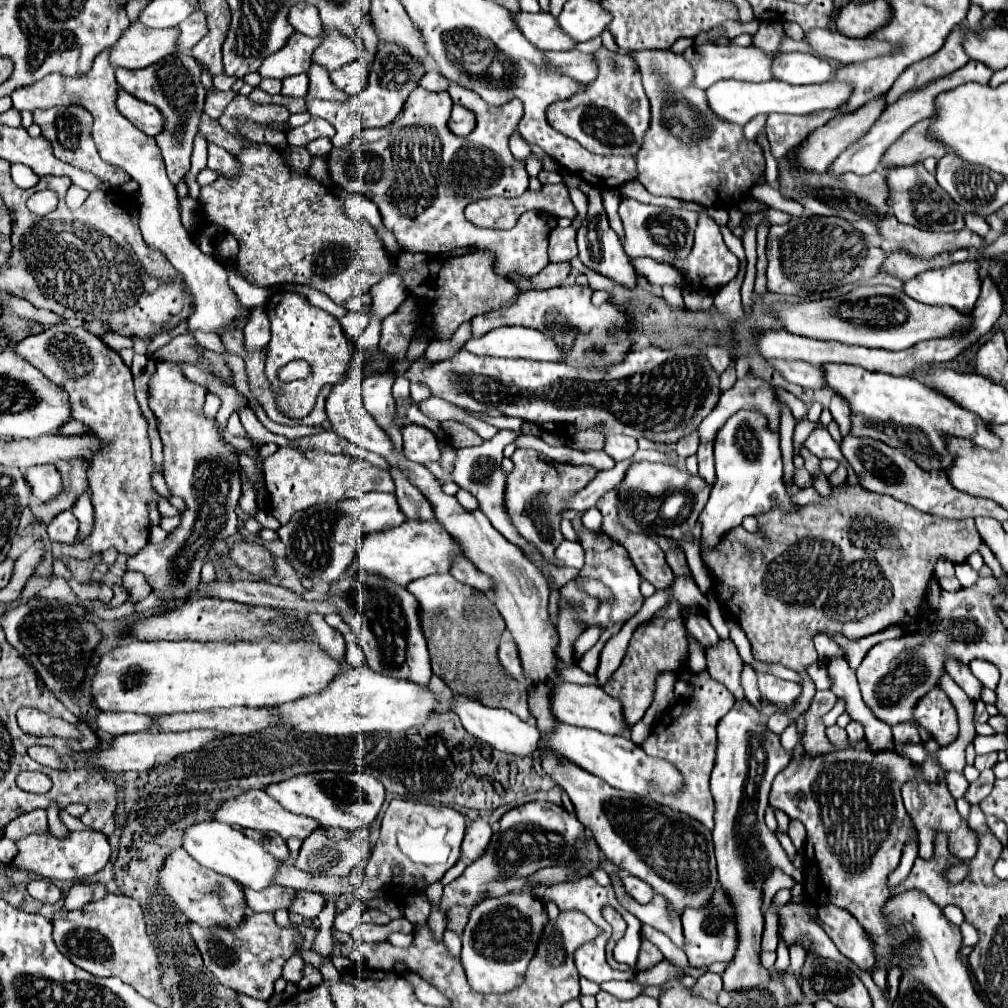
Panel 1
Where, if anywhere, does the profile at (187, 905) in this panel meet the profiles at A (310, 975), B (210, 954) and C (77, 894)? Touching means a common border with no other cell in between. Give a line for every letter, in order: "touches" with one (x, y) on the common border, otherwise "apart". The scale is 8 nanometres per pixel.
A: apart
B: touches (218, 926)
C: apart

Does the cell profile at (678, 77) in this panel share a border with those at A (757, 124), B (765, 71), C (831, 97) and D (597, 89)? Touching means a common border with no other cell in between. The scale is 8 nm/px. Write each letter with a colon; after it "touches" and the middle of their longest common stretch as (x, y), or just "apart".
A: touches (745, 137)
B: touches (692, 73)
C: touches (716, 114)
D: touches (647, 98)

